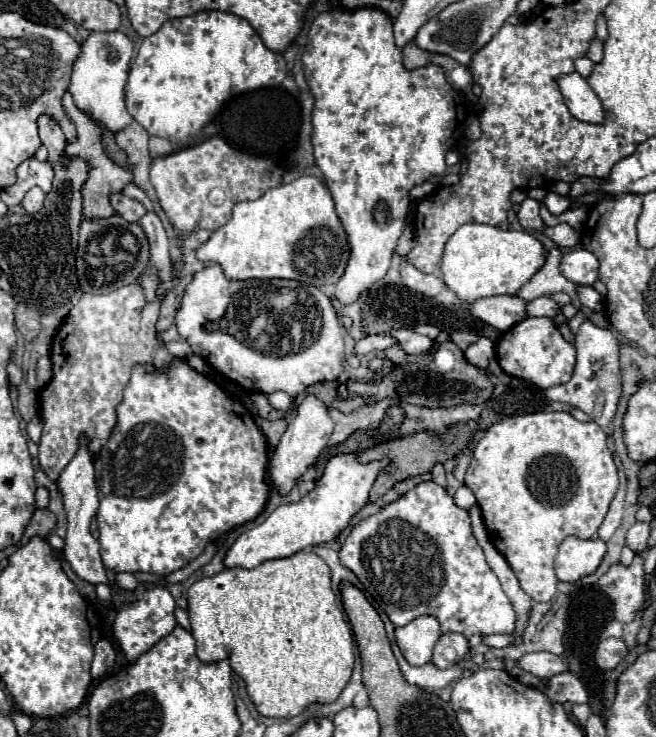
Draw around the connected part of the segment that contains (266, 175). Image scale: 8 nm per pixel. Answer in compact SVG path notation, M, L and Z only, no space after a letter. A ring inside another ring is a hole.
M209 136L193 146L175 150L167 156L151 158L149 178L161 202L161 208L179 232L195 232L201 228L219 230L231 216L231 208L245 200L257 200L269 188L281 182L283 168L269 158L255 158L233 150L223 138ZM213 192L221 192L221 198Z

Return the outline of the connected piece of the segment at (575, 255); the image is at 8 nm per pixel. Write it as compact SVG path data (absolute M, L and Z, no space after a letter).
M571 250L563 254L561 272L567 280L579 286L593 286L599 278L599 260L589 250Z

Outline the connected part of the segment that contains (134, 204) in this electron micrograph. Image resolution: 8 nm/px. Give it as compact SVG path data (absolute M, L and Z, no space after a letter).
M123 192L111 194L111 196L109 196L109 202L111 202L115 214L123 216L123 220L127 220L127 222L139 222L139 220L145 216L145 212L147 212L145 206L143 206L139 200L129 198L129 196L123 194Z

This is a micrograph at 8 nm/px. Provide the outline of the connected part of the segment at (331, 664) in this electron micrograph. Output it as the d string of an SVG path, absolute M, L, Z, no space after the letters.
M311 550L289 558L267 560L253 570L225 568L211 578L195 582L189 592L191 634L197 640L201 662L229 658L231 668L245 680L247 694L259 714L271 718L293 718L311 704L331 704L347 686L353 672L353 634L331 588L329 566Z

